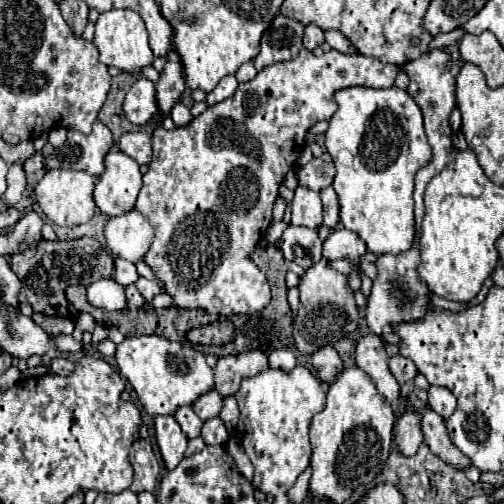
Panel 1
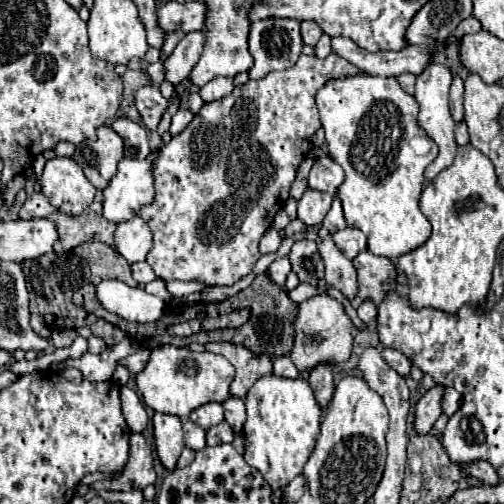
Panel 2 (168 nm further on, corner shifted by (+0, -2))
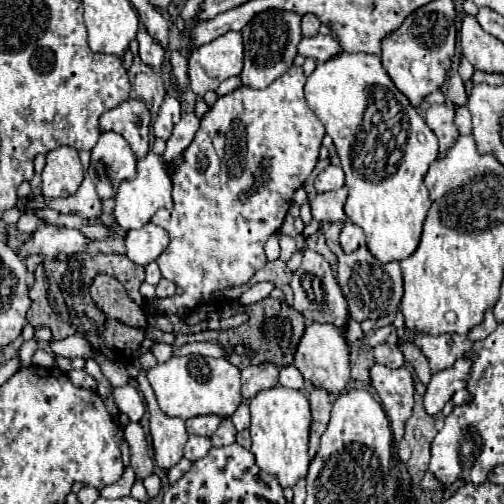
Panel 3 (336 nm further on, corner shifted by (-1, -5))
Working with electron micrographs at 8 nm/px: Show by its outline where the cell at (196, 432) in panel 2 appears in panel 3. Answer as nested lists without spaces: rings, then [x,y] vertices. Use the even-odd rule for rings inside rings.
[[[189,435],[189,441],[185,445],[185,457],[191,461],[201,459],[211,449],[211,441],[201,435]]]

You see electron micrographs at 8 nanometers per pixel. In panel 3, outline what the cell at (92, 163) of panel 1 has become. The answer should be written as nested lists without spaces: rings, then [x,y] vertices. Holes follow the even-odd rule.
[[[101,133],[97,145],[91,149],[91,163],[87,171],[99,197],[113,197],[123,179],[135,177],[135,163],[137,157],[121,135]]]

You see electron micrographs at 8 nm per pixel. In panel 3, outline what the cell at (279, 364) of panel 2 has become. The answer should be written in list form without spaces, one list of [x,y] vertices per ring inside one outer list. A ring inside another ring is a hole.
[[[287,365],[279,371],[279,383],[289,389],[303,389],[303,375],[293,365]]]

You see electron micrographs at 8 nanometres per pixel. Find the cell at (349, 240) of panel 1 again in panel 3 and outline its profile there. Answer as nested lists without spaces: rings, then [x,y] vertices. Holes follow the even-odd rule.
[[[347,221],[343,225],[343,231],[341,231],[341,249],[343,249],[343,253],[353,253],[363,241],[365,241],[363,229]]]

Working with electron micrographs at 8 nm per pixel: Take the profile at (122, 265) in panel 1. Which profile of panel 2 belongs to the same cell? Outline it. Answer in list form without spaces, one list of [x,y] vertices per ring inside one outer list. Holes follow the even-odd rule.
[[[136,262],[134,266],[132,266],[132,276],[134,276],[134,280],[138,282],[138,284],[148,284],[148,282],[152,282],[154,278],[156,278],[156,274],[154,274],[154,270],[150,268],[150,264],[148,262]]]

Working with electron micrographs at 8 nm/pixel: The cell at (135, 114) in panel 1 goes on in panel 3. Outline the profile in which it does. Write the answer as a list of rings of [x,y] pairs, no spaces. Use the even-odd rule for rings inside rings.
[[[165,97],[165,101],[161,103],[159,107],[159,113],[157,113],[157,119],[153,123],[153,133],[155,137],[161,137],[161,139],[167,139],[171,135],[171,129],[173,125],[179,121],[179,101],[175,97]]]

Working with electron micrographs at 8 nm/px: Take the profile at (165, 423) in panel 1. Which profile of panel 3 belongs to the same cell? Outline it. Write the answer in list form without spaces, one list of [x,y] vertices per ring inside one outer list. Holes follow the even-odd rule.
[[[151,351],[141,355],[141,371],[137,377],[139,389],[145,395],[147,401],[147,411],[149,411],[149,421],[151,421],[151,439],[153,439],[153,449],[155,449],[155,461],[161,469],[171,469],[179,459],[183,457],[183,447],[187,443],[187,431],[185,431],[185,421],[179,417],[167,417],[155,399],[155,393],[147,381],[147,371],[155,367],[157,359],[153,357]]]

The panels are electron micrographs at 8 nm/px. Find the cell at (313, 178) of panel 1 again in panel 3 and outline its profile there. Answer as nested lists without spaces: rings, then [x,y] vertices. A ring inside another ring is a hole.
[[[325,167],[317,179],[315,179],[315,189],[319,193],[325,193],[325,191],[333,191],[333,189],[341,189],[343,187],[343,169],[341,167]]]

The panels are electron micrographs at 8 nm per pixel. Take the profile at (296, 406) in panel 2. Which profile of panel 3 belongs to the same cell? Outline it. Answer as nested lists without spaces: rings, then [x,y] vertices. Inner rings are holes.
[[[275,385],[257,393],[251,401],[251,453],[259,469],[273,475],[281,487],[293,487],[297,479],[307,475],[309,467],[309,427],[311,409],[303,391]]]

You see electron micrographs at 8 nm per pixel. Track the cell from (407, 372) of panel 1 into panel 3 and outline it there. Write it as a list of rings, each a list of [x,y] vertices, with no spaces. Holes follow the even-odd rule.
[[[377,345],[375,361],[385,367],[405,367],[405,357],[397,345]]]

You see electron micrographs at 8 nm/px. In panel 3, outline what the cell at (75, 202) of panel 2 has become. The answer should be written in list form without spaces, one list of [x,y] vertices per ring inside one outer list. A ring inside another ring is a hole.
[[[59,147],[47,153],[47,165],[41,173],[41,191],[45,197],[75,195],[83,183],[83,165],[71,147]]]

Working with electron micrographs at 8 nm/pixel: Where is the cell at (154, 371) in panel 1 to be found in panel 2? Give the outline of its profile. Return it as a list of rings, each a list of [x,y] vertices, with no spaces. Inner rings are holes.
[[[170,344],[154,348],[146,368],[136,376],[138,390],[142,392],[142,398],[148,408],[162,414],[174,414],[182,420],[188,418],[188,414],[200,408],[202,404],[208,402],[222,404],[224,400],[228,400],[232,380],[234,366],[224,356],[212,352],[192,352]]]

